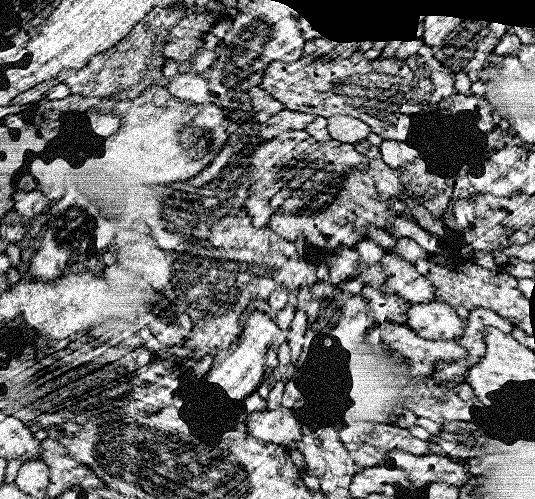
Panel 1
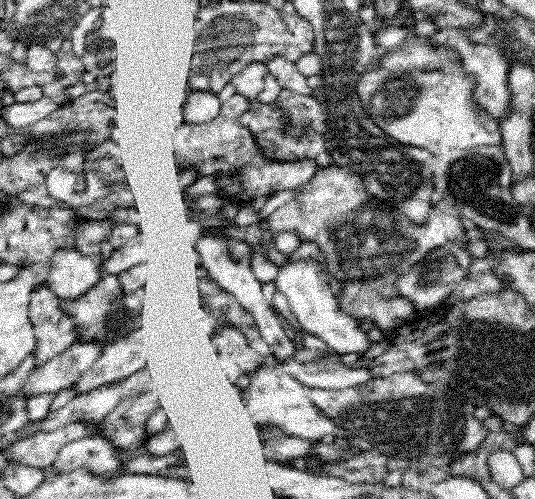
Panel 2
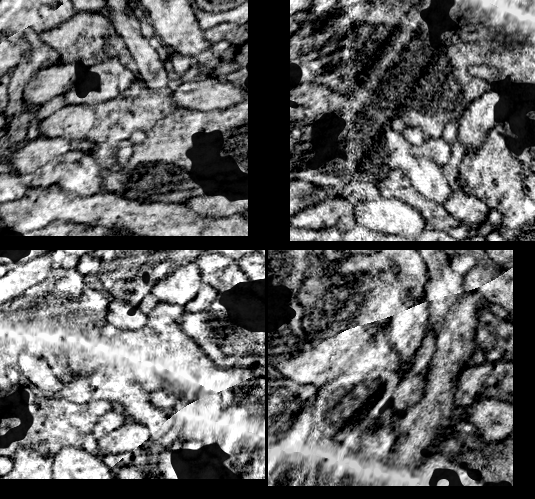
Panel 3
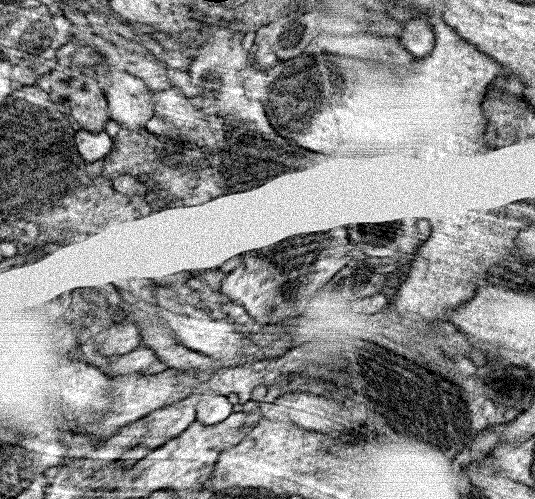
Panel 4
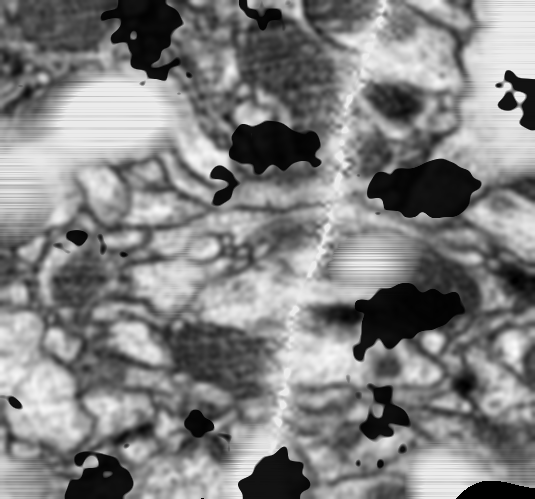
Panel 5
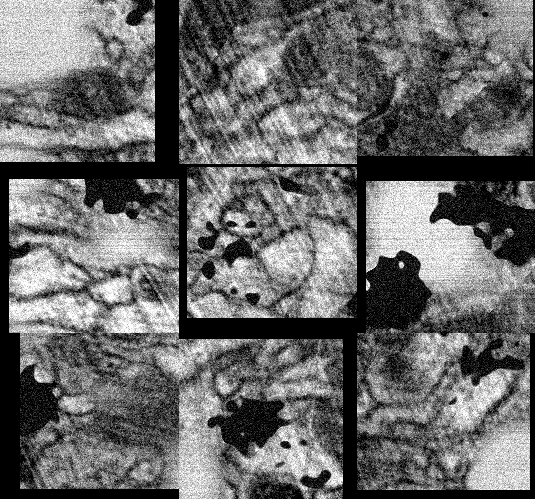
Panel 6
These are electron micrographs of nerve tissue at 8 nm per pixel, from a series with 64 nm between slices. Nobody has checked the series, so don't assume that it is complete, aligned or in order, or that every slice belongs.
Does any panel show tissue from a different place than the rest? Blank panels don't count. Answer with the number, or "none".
none

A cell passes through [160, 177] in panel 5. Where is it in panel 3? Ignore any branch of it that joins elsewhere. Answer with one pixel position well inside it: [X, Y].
[92, 0]

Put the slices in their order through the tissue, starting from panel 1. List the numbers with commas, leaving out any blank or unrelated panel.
1, 2, 3, 6, 4, 5

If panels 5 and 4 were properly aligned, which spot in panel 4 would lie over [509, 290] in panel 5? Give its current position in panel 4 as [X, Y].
[497, 402]

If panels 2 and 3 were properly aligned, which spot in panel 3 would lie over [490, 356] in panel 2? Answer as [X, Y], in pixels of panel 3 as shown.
[386, 60]

